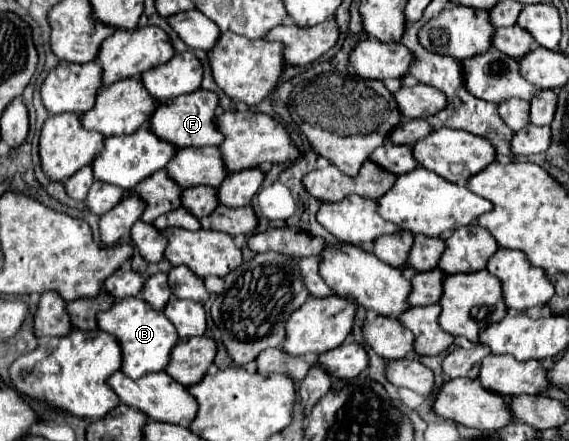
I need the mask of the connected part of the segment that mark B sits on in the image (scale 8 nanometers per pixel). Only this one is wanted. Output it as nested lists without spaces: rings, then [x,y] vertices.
[[[124,297],[116,301],[110,307],[110,311],[104,311],[104,315],[100,315],[100,329],[116,335],[116,339],[120,341],[122,345],[120,371],[124,371],[132,379],[140,379],[146,373],[164,371],[170,363],[170,353],[178,343],[176,327],[172,327],[168,317],[162,311],[154,311],[140,297]]]

